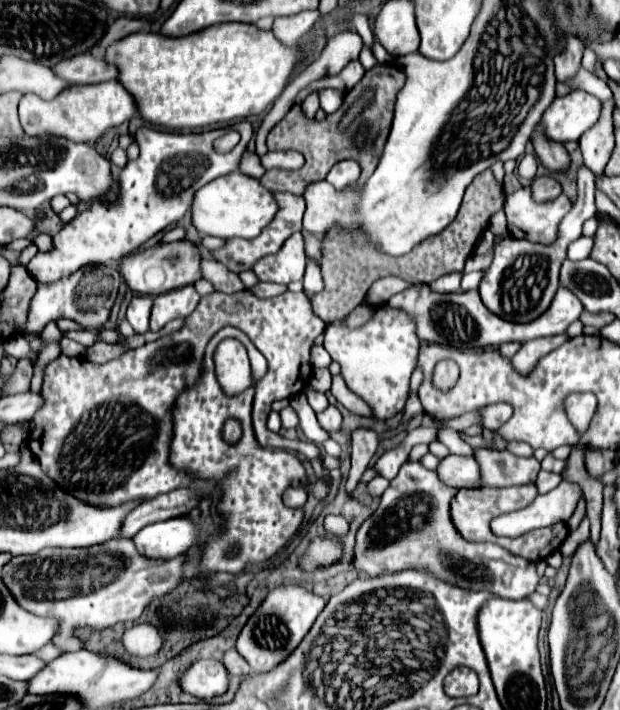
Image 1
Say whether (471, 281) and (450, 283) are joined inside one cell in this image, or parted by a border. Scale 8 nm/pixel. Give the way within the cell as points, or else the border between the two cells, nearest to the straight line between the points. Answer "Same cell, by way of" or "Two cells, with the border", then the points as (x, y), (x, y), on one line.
Two cells, with the border (459, 292), (462, 274)

